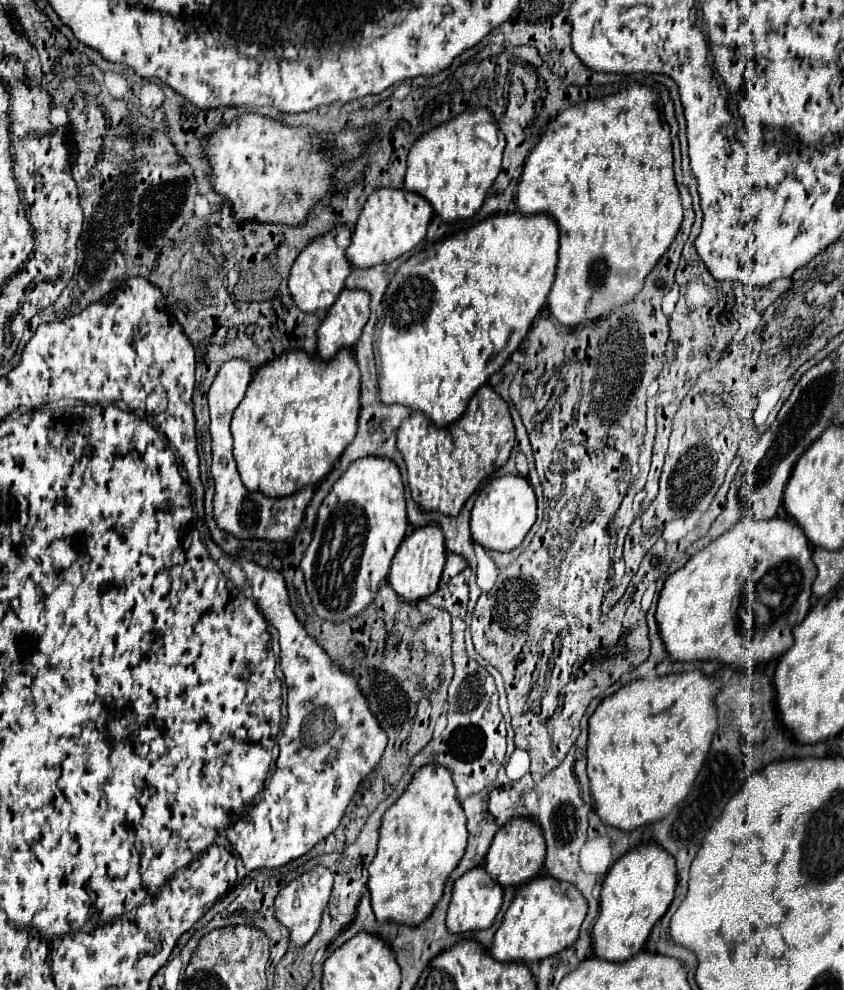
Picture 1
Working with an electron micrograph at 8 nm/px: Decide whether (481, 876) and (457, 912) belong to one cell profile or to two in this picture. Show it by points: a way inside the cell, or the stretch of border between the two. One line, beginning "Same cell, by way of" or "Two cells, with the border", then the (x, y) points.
Same cell, by way of (462, 890), (458, 911)

